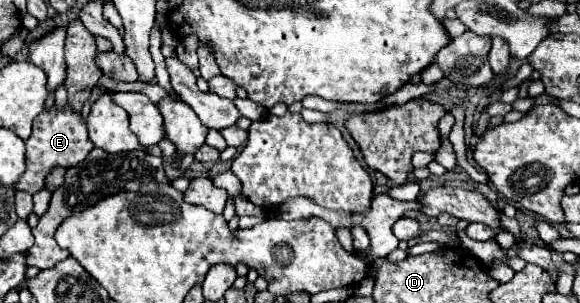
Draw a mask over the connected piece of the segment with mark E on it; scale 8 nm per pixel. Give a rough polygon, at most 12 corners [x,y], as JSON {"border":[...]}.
{"border":[[70,107],[42,111],[26,141],[16,189],[38,193],[56,163],[90,151],[86,123]]}

